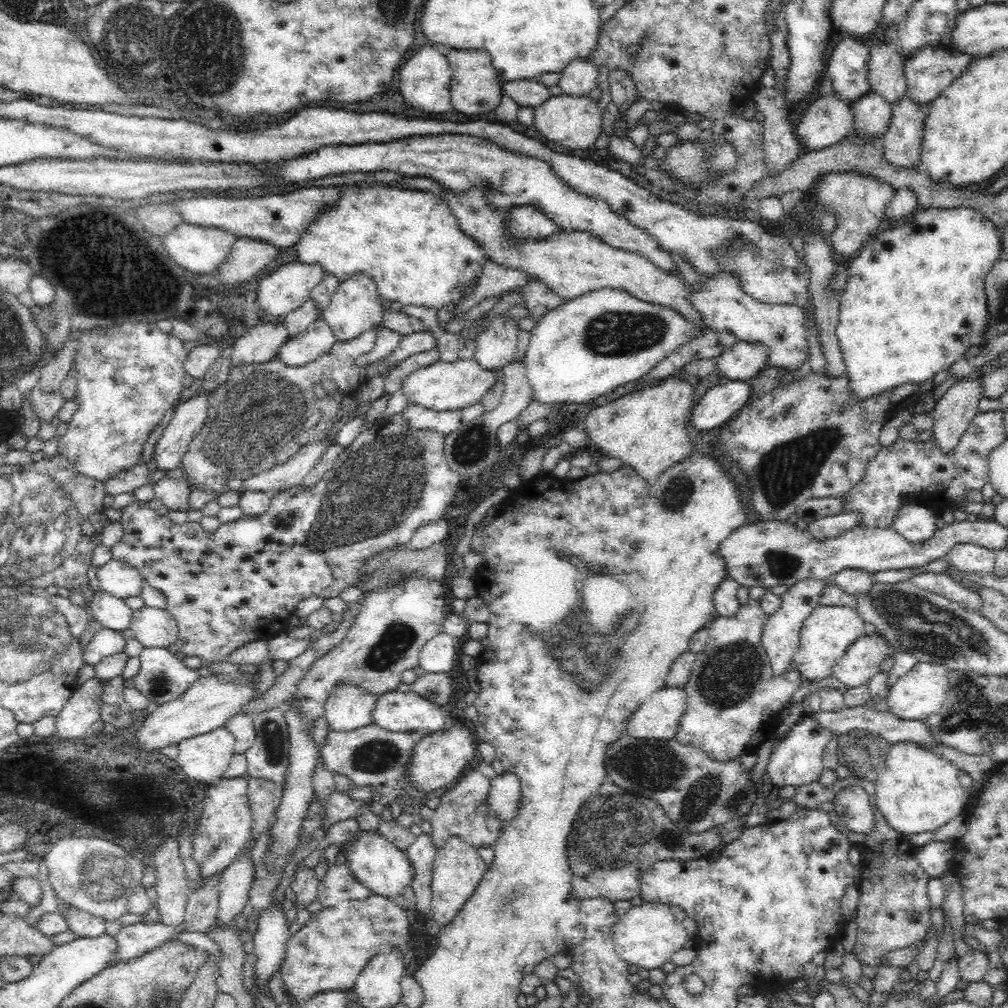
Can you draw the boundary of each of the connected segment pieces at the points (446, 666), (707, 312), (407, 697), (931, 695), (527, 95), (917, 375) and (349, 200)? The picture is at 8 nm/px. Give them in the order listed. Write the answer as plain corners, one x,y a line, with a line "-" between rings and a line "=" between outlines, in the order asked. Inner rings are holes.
440,632
423,646
419,656
419,666
428,673
450,672
456,658
455,643
455,637
446,632
=
718,273
708,278
700,292
690,294
691,303
696,307
710,329
734,332
738,341
767,346
767,362
776,368
783,368
795,375
796,371
809,368
809,346
804,311
798,305
764,304
742,291
738,279
730,273
=
414,691
379,695
373,722
390,732
416,733
419,737
445,731
446,712
=
916,663
889,688
886,701
890,712
902,720
926,720
936,714
946,699
948,671
942,664
=
538,80
504,81
501,88
520,108
534,109
552,97
548,93
548,87
=
930,208
919,210
908,221
876,233
864,244
860,252
847,263
846,286
842,288
839,304
839,316
837,326
837,339
845,362
845,372
849,376
849,390
857,400
869,399
874,395
891,392
895,387
907,382
922,382
928,380
940,372
946,366
950,366
963,358
964,352
970,346
980,345
980,332
984,332
987,323
987,300
984,292
985,276
992,270
993,264
1000,260
1003,252
1001,232
991,220
988,220
981,212
972,208
=
386,186
346,188
340,204
320,212
294,246
301,263
318,263
324,272
341,280
363,272
376,283
384,300
437,310
460,302
464,296
458,290
464,280
472,272
483,272
488,261
483,248
464,234
444,200
427,191

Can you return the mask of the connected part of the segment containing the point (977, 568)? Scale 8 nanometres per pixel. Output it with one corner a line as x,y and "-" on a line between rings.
958,544
947,555
953,568
964,571
965,574
992,574
995,568
995,552
976,544

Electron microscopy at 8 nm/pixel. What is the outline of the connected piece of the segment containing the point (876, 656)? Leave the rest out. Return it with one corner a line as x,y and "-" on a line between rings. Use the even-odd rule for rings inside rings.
864,634
858,636
847,649
839,662
833,667
833,676
844,682
849,688
867,684
868,680
876,674
880,674
880,665
887,658
887,641
878,634

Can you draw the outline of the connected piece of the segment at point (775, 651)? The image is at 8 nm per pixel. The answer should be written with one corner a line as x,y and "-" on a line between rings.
802,580
802,582
789,587
790,590
781,595
782,604
780,608
767,618
761,634
761,643
767,653
767,658
771,662
774,676
783,675
788,672
788,669
792,669
792,660
799,648
799,636
803,622
819,605
820,596
826,588
825,583
820,580

